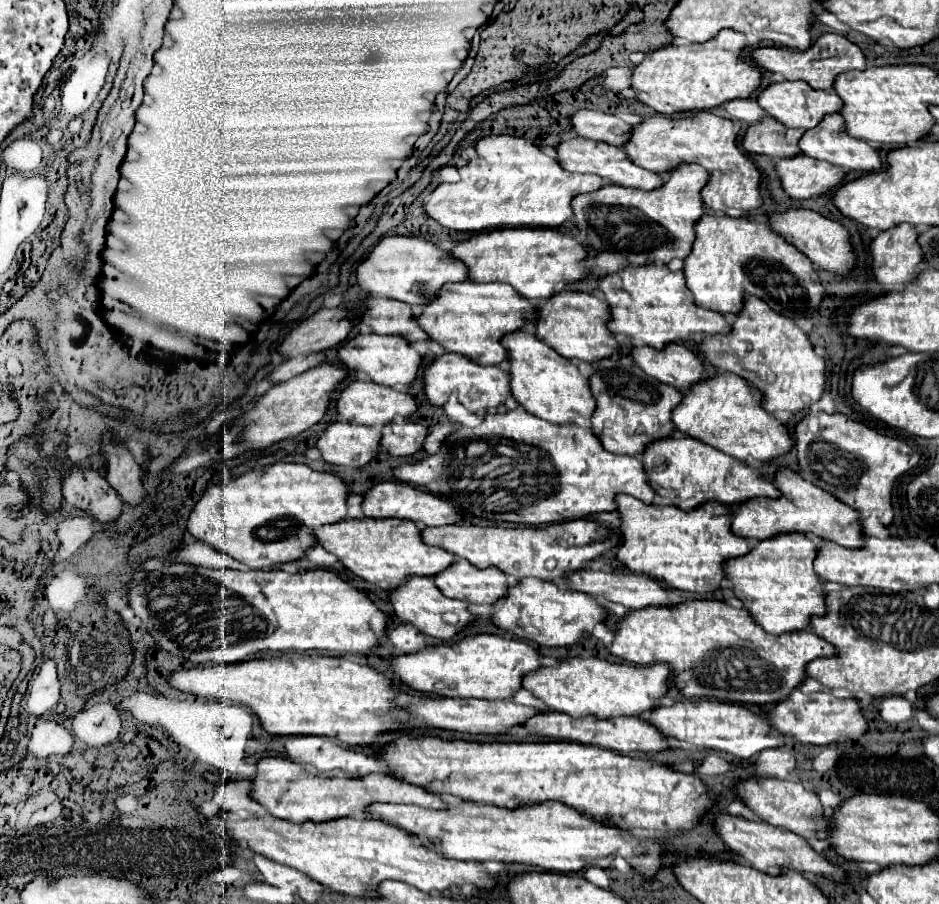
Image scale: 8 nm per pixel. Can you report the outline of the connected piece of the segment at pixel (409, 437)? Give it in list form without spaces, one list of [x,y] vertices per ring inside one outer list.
[[[388,422],[382,428],[380,448],[392,456],[410,456],[422,448],[426,428],[414,422]]]

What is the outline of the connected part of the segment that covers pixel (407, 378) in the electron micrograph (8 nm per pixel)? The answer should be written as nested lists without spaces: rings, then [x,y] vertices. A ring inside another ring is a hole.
[[[358,334],[338,346],[338,360],[344,368],[352,372],[364,372],[372,382],[382,386],[408,386],[422,364],[422,356],[408,346],[408,342],[400,336],[380,336],[380,334]]]

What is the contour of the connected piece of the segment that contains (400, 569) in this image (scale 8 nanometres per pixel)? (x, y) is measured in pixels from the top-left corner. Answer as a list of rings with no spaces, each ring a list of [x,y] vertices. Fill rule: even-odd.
[[[348,518],[336,524],[324,524],[314,528],[316,544],[332,552],[344,568],[356,576],[380,586],[382,590],[396,588],[406,576],[420,574],[432,576],[454,562],[454,556],[442,548],[428,546],[420,540],[420,528],[400,518]]]

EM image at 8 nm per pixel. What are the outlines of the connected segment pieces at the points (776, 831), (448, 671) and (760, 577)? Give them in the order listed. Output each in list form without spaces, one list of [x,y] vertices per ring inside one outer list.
[[[718,814],[712,822],[718,838],[734,852],[738,854],[738,858],[742,858],[744,862],[748,862],[752,868],[764,872],[764,874],[778,874],[780,866],[792,866],[798,872],[804,874],[820,874],[820,876],[828,876],[832,880],[842,882],[844,880],[844,870],[830,864],[822,854],[814,852],[812,846],[800,838],[798,834],[792,834],[784,828],[776,828],[768,822],[754,822],[742,816],[732,816],[732,814]]]
[[[496,634],[462,636],[456,642],[426,646],[424,650],[392,656],[392,672],[410,688],[424,694],[452,698],[510,698],[522,684],[522,676],[540,668],[538,652],[520,640],[506,640]]]
[[[782,532],[764,540],[756,540],[748,554],[724,560],[726,580],[732,582],[732,592],[742,600],[754,622],[770,634],[796,632],[810,626],[812,614],[824,614],[824,590],[820,578],[812,570],[816,556],[816,540],[802,532]]]

